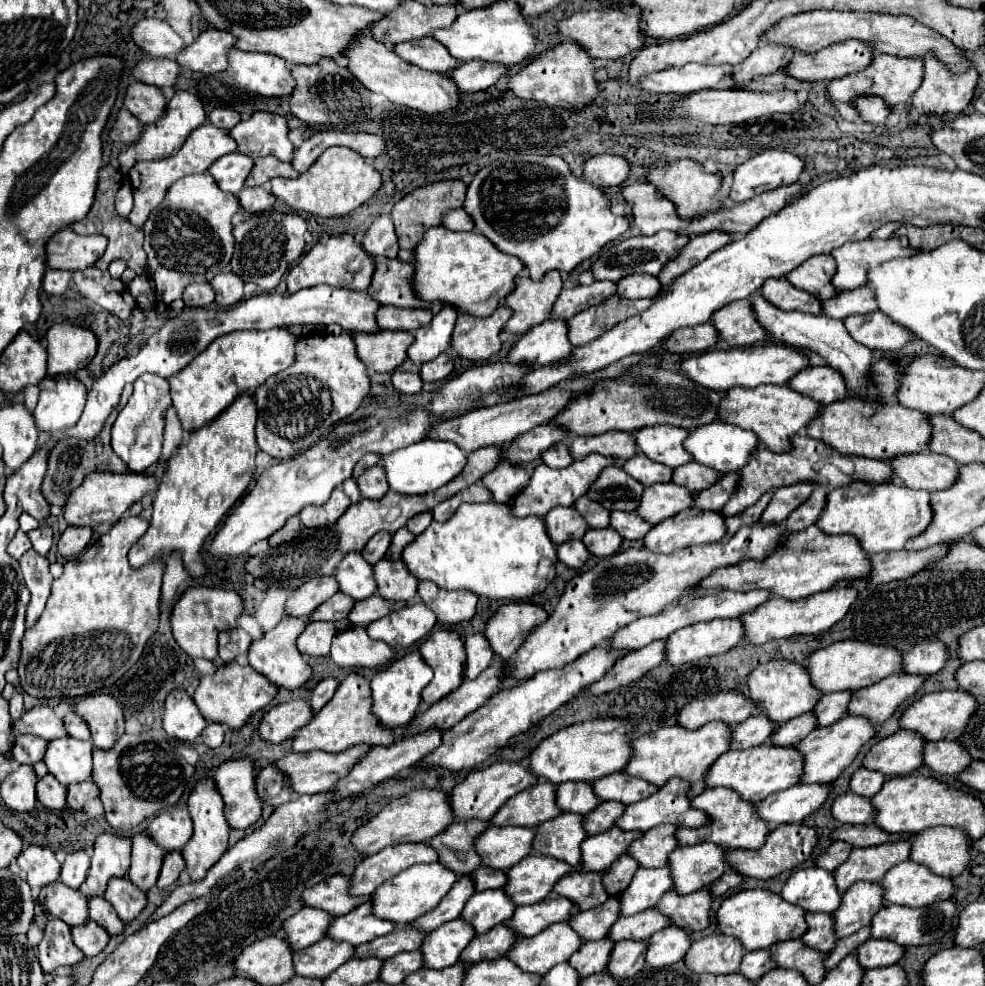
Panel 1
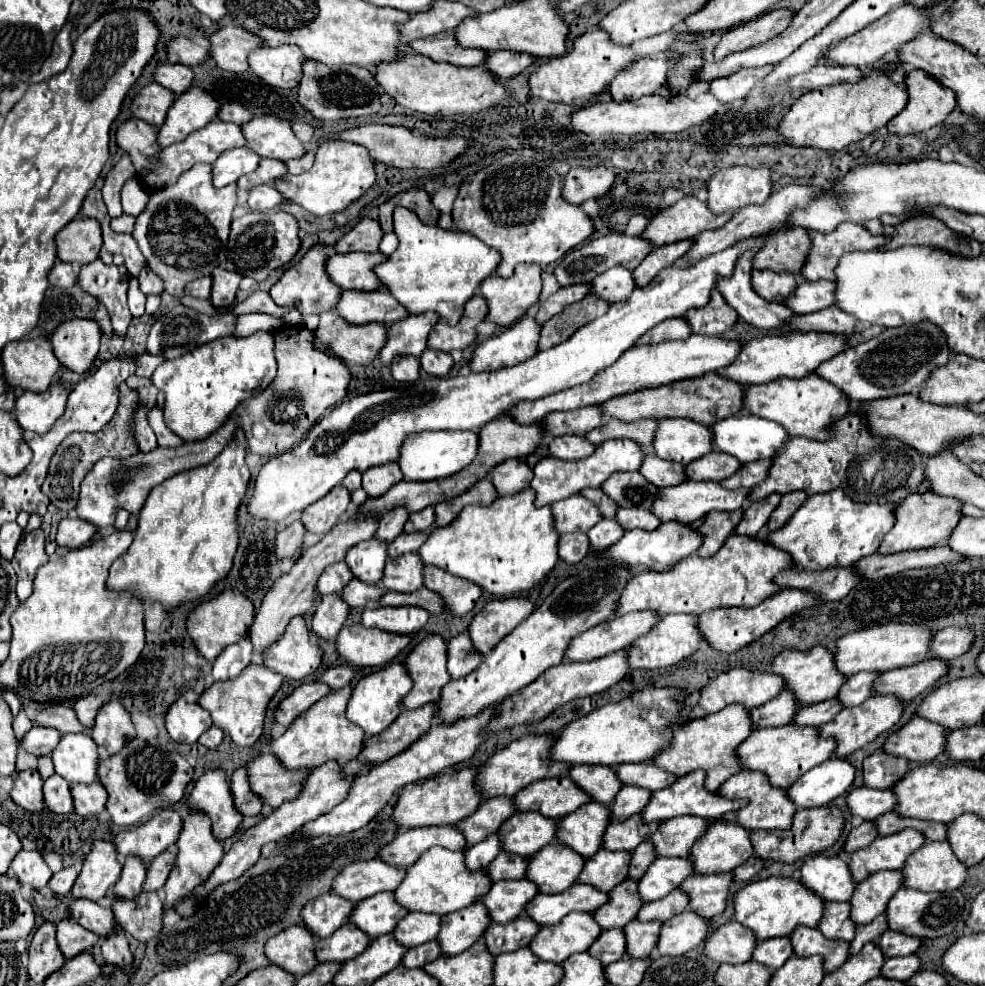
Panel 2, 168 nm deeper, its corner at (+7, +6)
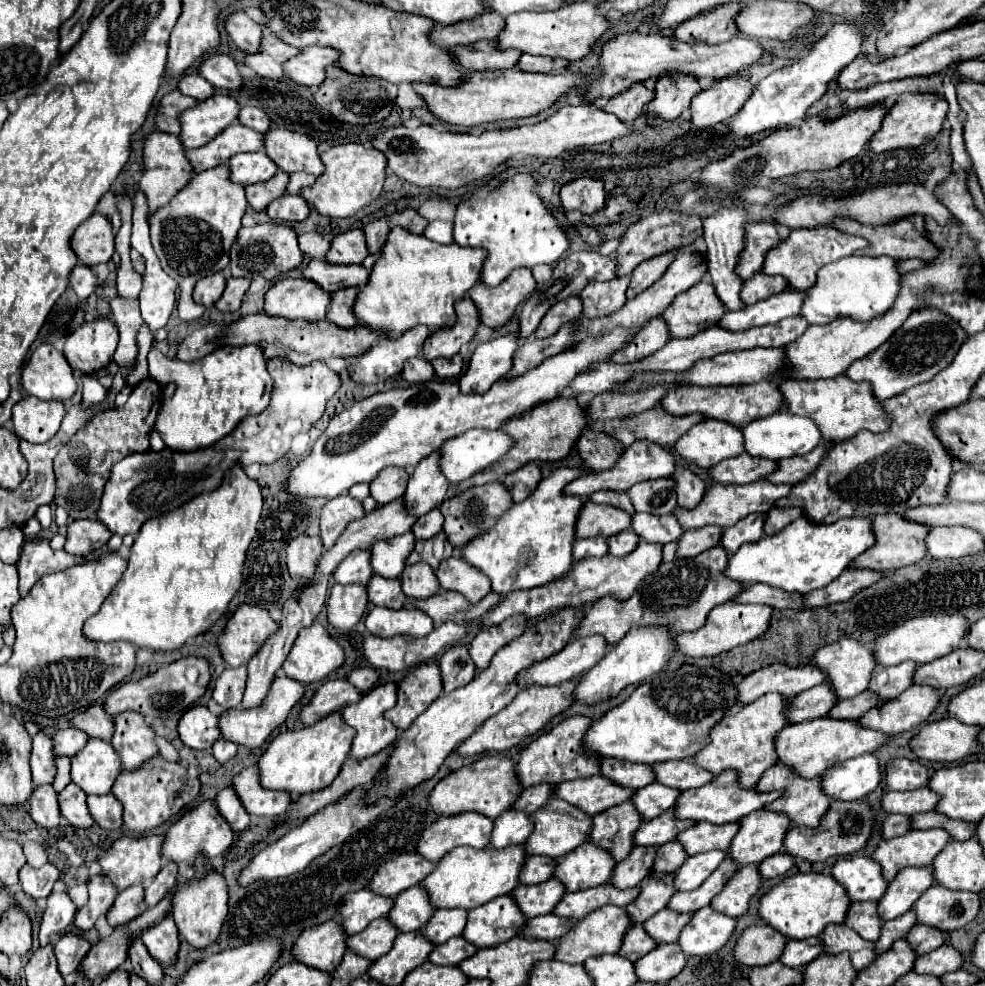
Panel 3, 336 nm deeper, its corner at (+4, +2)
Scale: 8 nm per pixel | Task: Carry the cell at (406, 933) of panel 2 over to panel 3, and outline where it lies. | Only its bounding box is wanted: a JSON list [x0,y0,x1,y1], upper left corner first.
[421,910,467,944]

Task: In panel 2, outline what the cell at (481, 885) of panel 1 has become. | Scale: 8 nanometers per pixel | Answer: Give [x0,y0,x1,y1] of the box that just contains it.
[488,852,528,880]

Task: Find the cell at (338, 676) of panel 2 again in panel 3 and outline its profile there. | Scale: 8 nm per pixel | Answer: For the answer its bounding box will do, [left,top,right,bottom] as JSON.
[347,668,379,692]

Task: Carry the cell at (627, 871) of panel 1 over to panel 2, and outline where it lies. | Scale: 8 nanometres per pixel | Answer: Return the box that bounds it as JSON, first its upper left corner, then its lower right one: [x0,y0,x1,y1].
[628,840,656,878]

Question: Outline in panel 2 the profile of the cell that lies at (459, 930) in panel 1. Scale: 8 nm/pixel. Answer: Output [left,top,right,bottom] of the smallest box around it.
[436,904,492,956]

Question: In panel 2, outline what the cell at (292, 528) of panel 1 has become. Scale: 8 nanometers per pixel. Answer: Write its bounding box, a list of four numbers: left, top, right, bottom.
[276,522,306,558]

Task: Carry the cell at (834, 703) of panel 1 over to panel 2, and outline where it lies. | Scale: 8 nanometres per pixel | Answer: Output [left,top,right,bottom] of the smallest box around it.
[838,672,880,706]

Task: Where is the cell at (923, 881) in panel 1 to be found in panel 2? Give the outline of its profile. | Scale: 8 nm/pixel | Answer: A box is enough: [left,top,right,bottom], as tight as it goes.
[902,842,968,892]

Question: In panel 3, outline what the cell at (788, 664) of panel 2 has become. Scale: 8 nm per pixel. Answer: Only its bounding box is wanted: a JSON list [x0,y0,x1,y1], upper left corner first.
[811,638,875,700]

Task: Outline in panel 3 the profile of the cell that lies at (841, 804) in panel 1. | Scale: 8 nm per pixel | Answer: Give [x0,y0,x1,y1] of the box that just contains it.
[881,788,939,814]

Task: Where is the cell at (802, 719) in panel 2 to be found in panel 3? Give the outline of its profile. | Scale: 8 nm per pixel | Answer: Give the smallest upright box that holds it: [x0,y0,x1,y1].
[827,690,879,720]

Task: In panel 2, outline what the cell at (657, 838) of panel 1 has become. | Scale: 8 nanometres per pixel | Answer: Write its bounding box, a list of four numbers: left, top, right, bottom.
[652,816,708,856]

